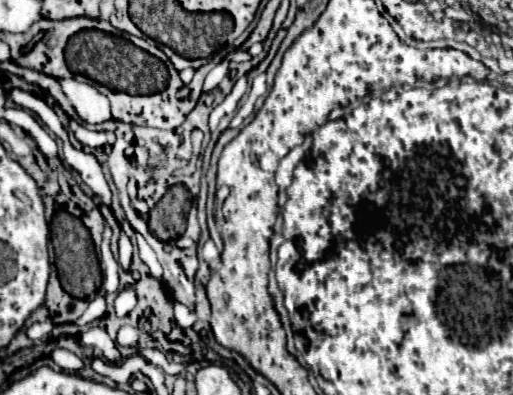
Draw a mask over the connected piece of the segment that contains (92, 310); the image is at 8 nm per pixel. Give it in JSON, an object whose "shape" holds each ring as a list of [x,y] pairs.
{"shape":[[[97,296],[92,300],[81,317],[97,317],[101,318],[106,312],[106,301],[103,297]]]}

